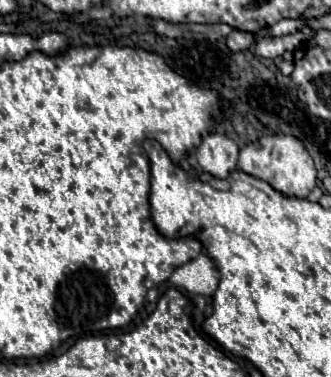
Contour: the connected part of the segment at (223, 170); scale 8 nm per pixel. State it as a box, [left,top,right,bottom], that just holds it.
[196,133,238,179]

